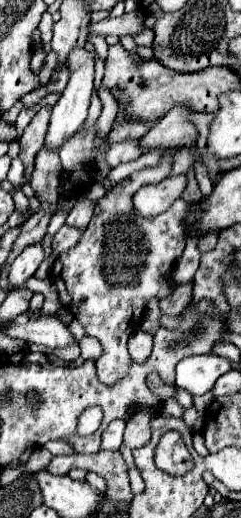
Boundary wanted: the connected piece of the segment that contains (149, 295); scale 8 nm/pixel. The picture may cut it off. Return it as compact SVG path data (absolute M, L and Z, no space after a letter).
M172 153L164 157L158 167L136 171L108 191L106 197L96 203L96 213L88 223L84 237L76 247L60 253L52 267L50 277L58 289L60 303L84 325L86 335L100 339L104 347L102 357L96 361L96 371L98 379L106 385L114 385L128 375L132 359L126 343L130 335L140 329L148 301L162 301L178 287L172 273L176 259L186 245L190 229L186 217L190 215L192 205L184 199L176 199L166 213L156 217L140 217L132 205L132 197L142 185L160 183L168 177L170 163Z

